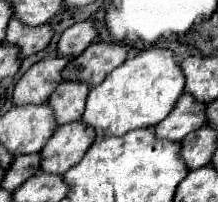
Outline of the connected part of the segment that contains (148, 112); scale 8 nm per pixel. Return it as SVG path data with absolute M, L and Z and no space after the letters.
M148 48L130 56L122 66L114 68L100 86L90 88L86 110L80 118L100 138L128 134L136 128L150 128L162 122L174 108L184 88L184 74L170 50Z

